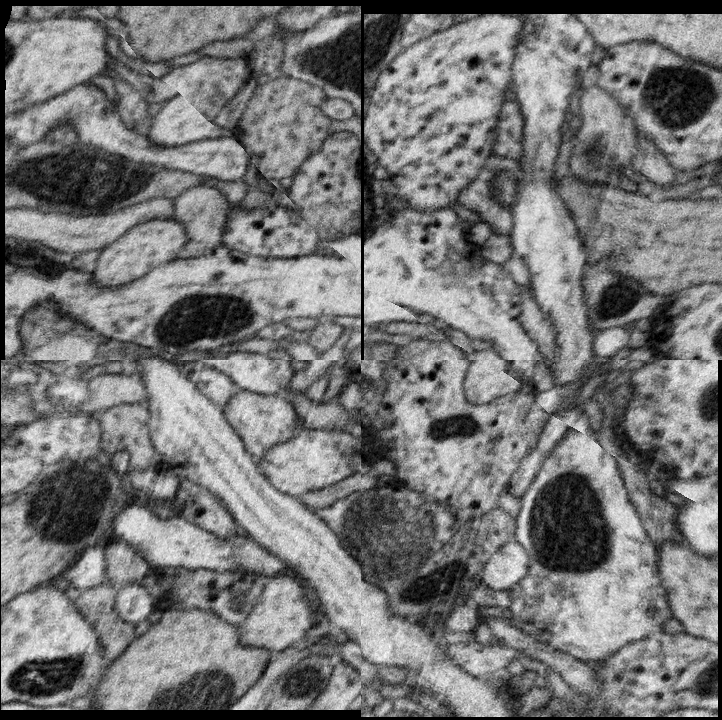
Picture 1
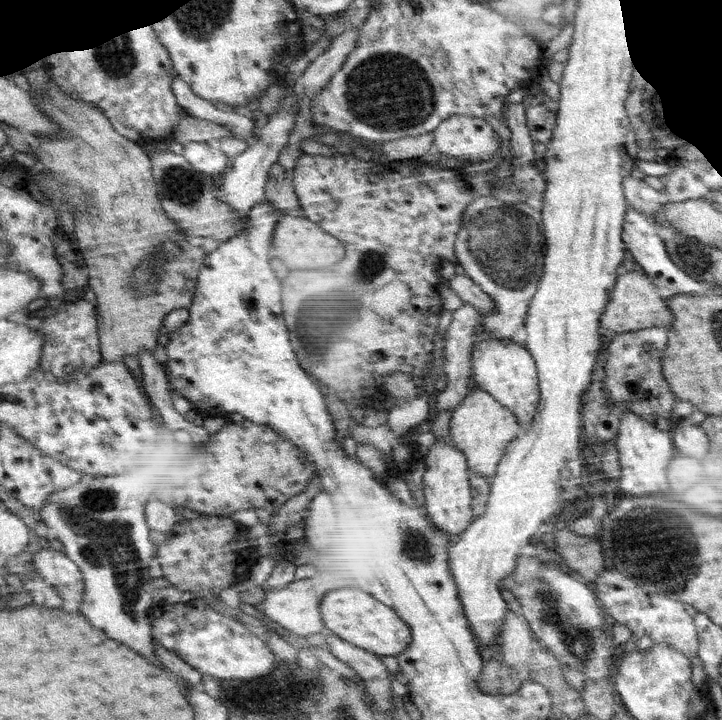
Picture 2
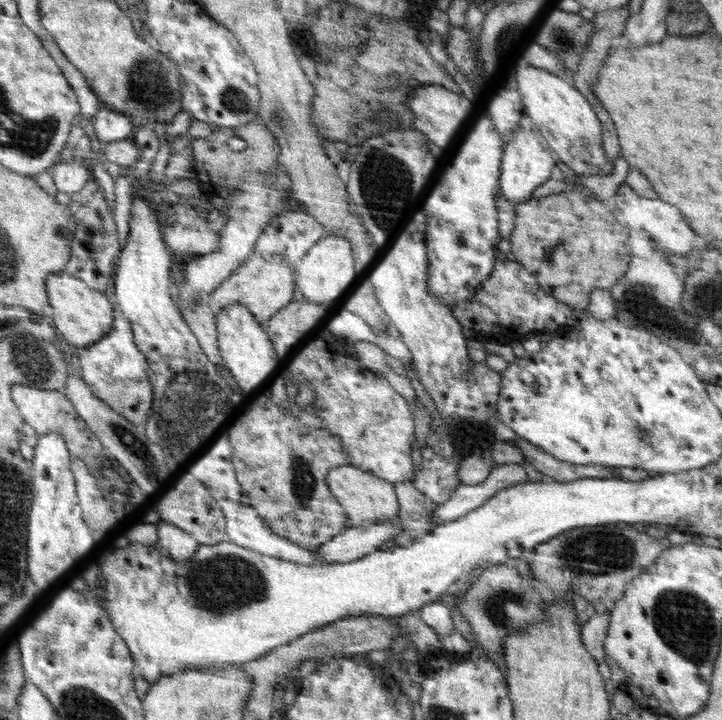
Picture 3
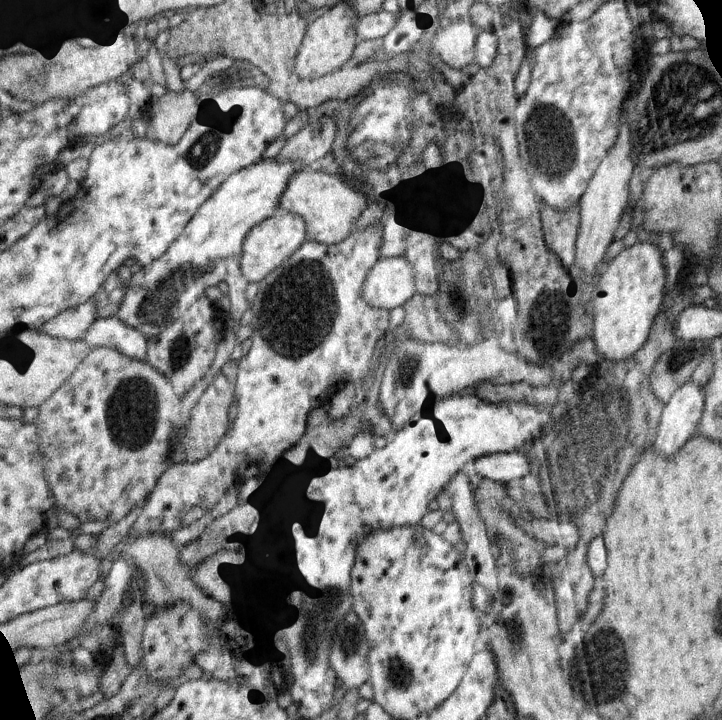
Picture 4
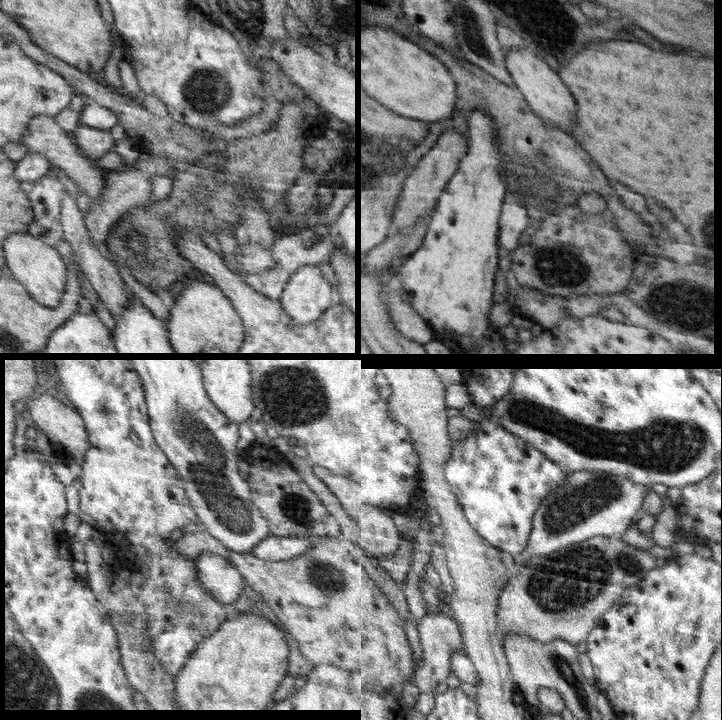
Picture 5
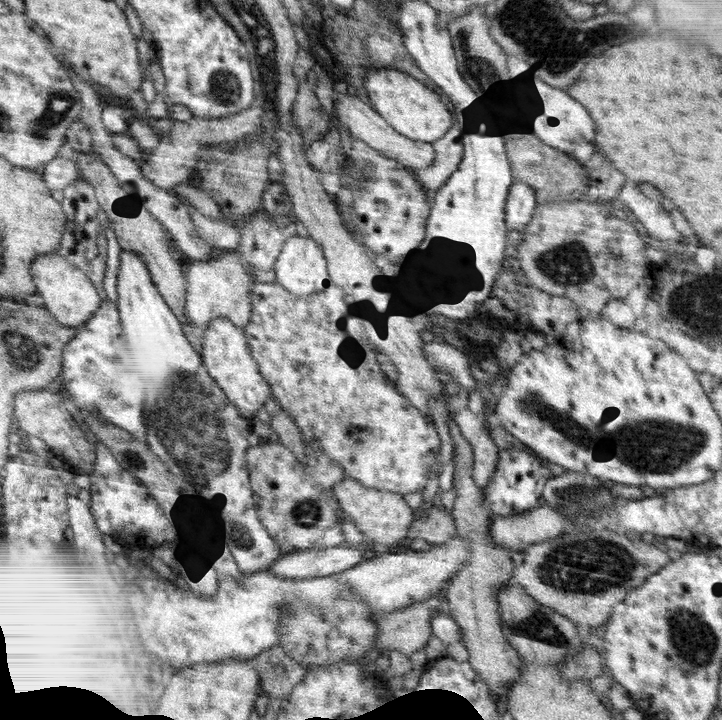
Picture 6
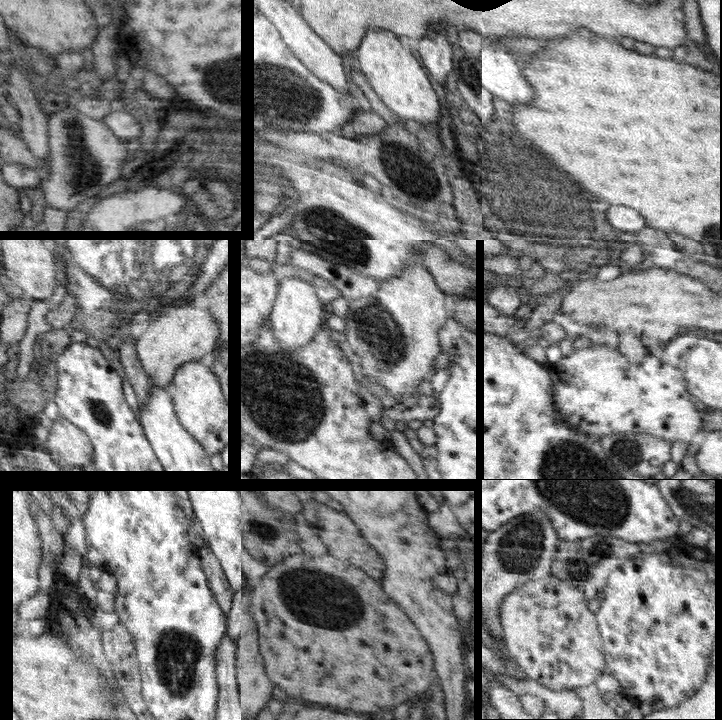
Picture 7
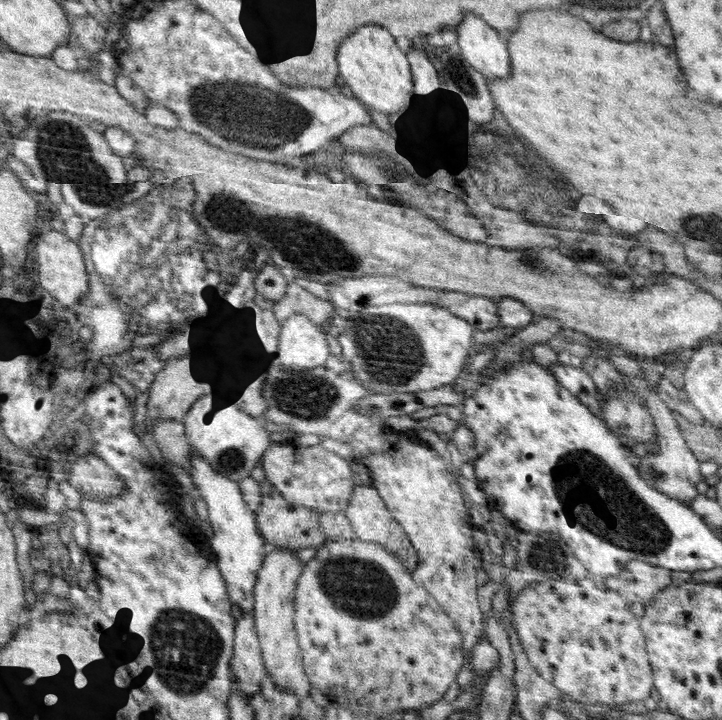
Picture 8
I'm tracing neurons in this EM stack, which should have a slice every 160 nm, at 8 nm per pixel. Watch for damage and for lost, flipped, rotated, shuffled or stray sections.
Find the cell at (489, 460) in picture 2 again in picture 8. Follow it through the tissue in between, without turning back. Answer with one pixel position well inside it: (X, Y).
(177, 387)

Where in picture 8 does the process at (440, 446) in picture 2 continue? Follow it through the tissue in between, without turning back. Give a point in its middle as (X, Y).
(303, 348)

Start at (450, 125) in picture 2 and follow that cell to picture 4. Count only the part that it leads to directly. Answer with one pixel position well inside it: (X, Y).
(73, 324)

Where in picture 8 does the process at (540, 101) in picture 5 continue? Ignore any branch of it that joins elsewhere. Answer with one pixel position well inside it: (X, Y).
(481, 45)

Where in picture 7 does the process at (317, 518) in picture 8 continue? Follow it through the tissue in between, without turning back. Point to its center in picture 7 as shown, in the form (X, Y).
(267, 534)

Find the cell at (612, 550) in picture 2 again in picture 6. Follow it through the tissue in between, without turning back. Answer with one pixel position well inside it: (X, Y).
(94, 34)

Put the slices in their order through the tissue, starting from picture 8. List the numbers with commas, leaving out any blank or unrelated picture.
8, 7, 4, 5, 6, 3, 1, 2

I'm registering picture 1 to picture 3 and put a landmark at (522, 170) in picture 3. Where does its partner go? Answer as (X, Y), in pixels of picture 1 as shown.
(236, 168)

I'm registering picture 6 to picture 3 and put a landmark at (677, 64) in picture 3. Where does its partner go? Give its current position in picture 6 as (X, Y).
(671, 57)

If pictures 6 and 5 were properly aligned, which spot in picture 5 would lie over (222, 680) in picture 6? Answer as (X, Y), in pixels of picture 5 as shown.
(240, 659)

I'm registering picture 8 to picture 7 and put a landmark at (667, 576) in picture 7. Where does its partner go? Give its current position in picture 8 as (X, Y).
(705, 595)

